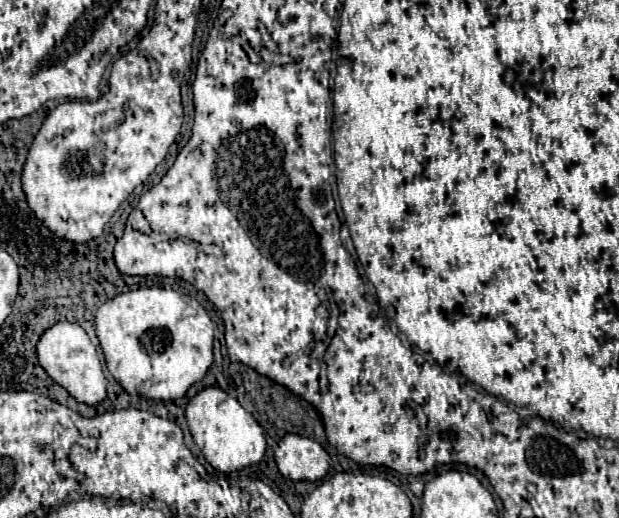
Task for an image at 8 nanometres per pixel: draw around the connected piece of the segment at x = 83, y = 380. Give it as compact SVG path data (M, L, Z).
M57 322L51 328L47 328L37 342L37 358L43 370L53 378L53 382L63 386L77 402L91 406L105 398L107 378L101 370L101 362L95 346L91 344L87 332L79 324Z

